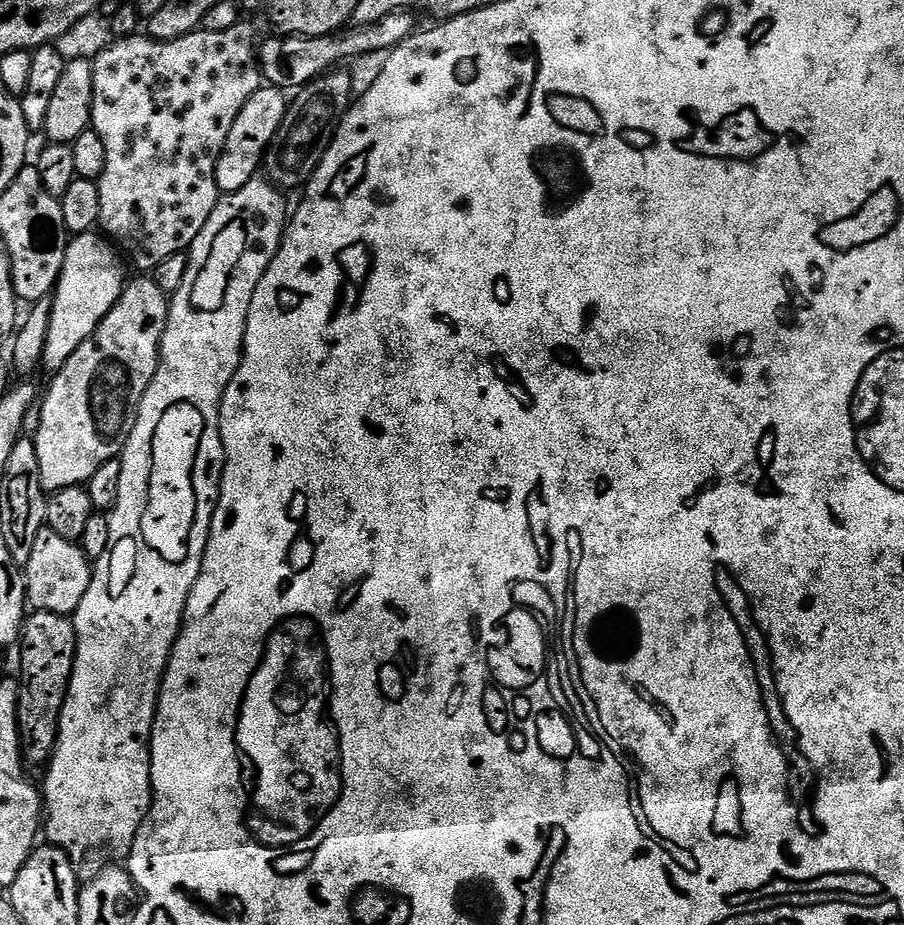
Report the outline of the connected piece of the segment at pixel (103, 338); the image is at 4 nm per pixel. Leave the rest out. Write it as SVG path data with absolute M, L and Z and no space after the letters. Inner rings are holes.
M152 278L129 279L110 314L106 314L94 334L90 334L90 338L86 338L86 342L82 342L74 354L70 354L66 366L62 366L62 370L51 377L52 385L48 393L42 396L44 405L38 408L40 424L34 433L40 484L45 493L87 485L88 480L94 478L102 466L106 466L106 462L117 459L123 452L128 431L132 429L132 421L136 418L140 397L150 386L156 367L160 364L160 340L164 337L164 327L168 321L169 303L169 297Z

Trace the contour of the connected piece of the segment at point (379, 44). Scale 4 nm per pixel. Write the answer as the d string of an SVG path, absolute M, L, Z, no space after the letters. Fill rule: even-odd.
M411 11L395 12L381 20L361 23L361 28L349 27L330 36L285 36L272 34L269 40L261 39L258 44L260 75L271 87L285 90L299 90L311 80L335 69L343 60L355 56L368 56L371 52L387 53L397 48L403 40L417 31L418 25ZM349 31L349 32L348 32ZM292 88L292 89L291 89Z

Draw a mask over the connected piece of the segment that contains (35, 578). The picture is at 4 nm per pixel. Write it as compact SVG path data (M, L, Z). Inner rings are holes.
M47 526L38 530L38 538L34 538L34 550L30 550L30 558L22 566L24 578L24 599L27 607L32 612L49 612L59 616L71 617L78 610L82 598L86 598L86 590L92 581L93 565L88 559L88 555L79 543L74 540L62 538L59 534L54 534Z

